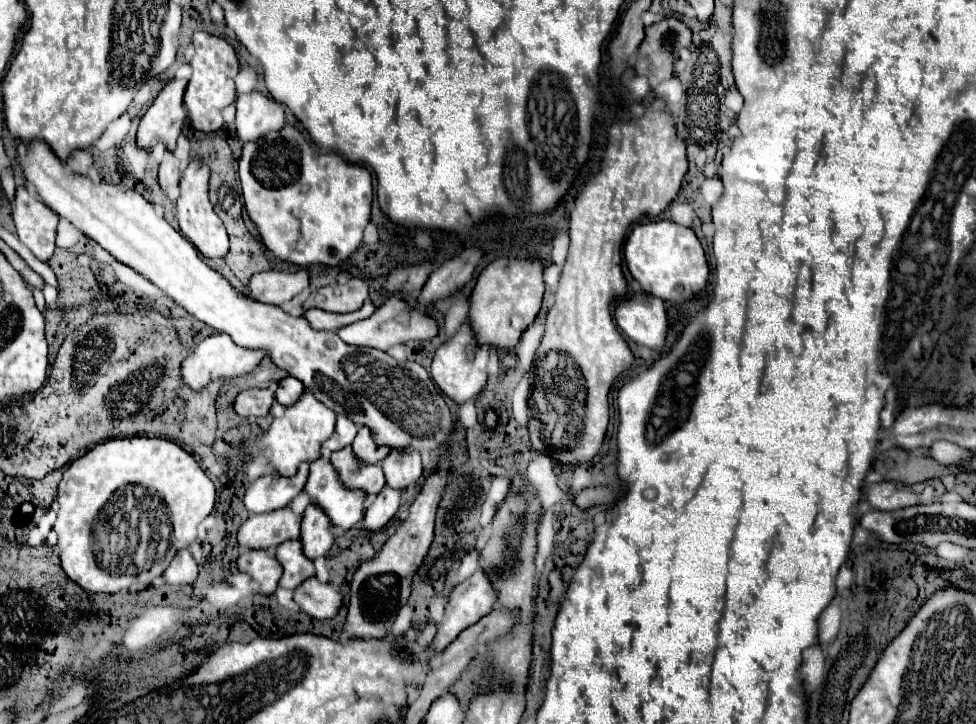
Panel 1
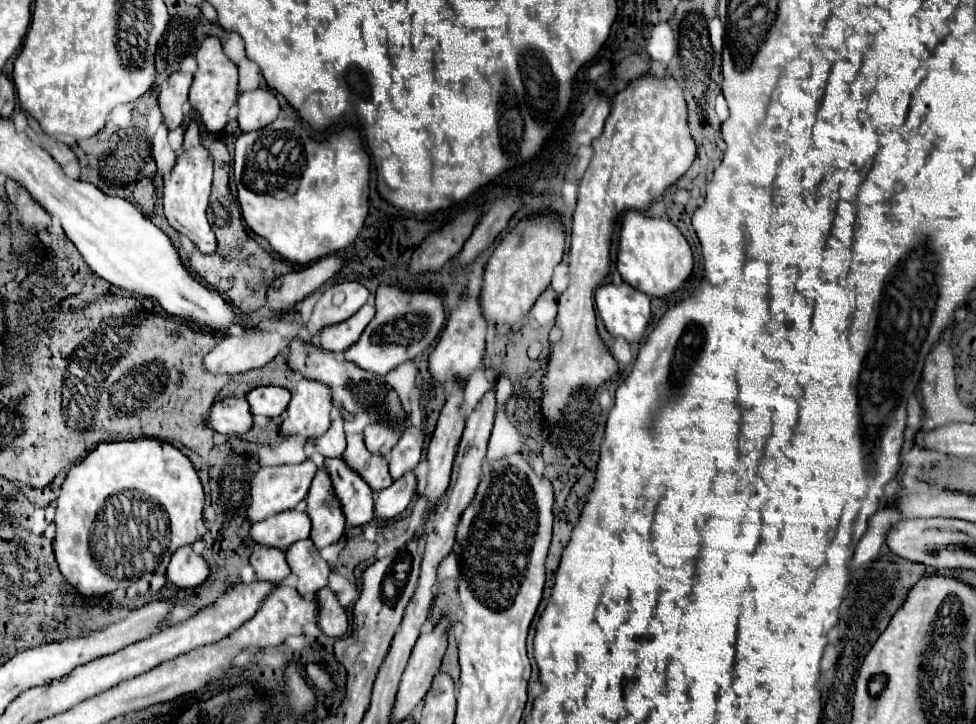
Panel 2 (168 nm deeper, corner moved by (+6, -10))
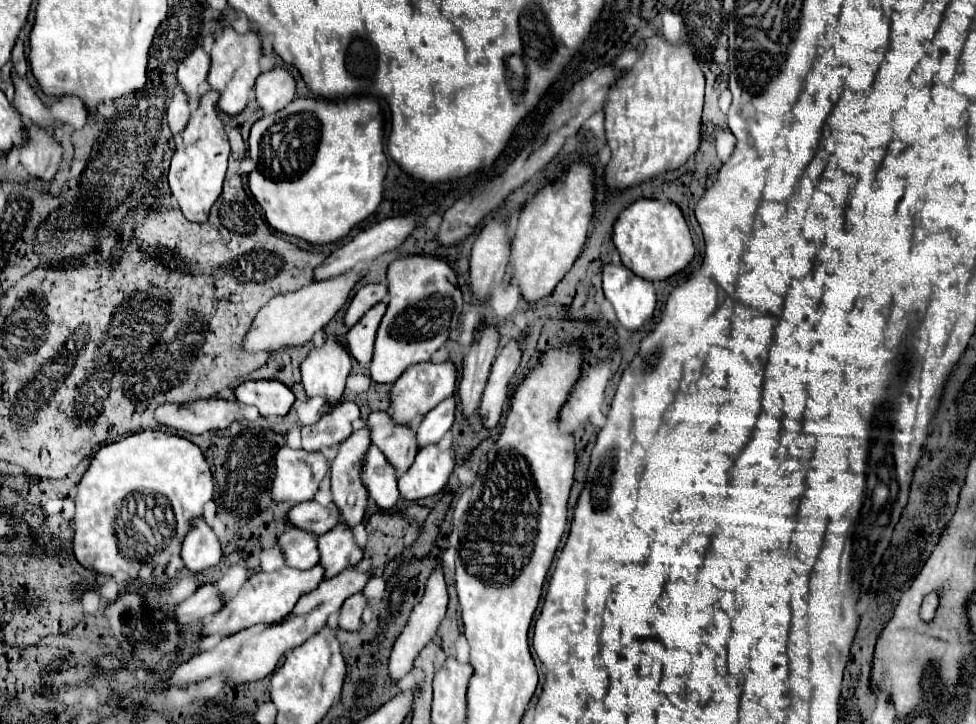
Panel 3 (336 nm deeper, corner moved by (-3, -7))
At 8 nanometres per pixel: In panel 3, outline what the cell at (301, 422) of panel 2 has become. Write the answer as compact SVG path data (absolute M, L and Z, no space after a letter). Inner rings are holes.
M327 336L327 340L319 348L313 348L301 364L307 396L323 396L329 404L339 402L349 372L351 354L335 340L335 336Z

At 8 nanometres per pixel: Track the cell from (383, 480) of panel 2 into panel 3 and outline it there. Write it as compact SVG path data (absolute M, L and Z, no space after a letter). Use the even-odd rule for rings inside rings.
M373 412L367 420L367 428L371 430L371 440L389 462L393 462L399 474L407 472L417 454L415 430L409 424L395 424L389 412Z

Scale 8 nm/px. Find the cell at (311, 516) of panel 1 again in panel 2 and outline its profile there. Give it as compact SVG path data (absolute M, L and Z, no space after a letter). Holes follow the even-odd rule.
M324 469L316 471L316 477L306 495L308 517L312 521L310 539L316 549L324 549L336 543L344 529L346 521L342 521L342 513L338 513L338 501L334 501L334 493L330 493L330 479Z

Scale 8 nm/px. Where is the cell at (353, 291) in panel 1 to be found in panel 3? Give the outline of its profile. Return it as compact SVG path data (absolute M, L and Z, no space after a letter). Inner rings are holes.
M365 284L365 286L361 286L357 290L357 294L353 296L347 312L345 312L345 326L347 328L355 326L369 308L373 308L377 302L381 302L385 298L385 294L387 294L385 284Z

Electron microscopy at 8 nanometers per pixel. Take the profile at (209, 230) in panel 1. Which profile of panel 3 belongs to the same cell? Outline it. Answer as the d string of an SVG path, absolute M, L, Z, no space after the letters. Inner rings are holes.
M209 90L201 96L199 108L195 114L189 118L185 130L179 136L179 144L173 152L171 158L171 168L169 168L169 186L173 196L179 202L181 212L185 214L187 220L191 222L205 222L209 216L209 208L221 194L225 170L227 170L227 160L229 160L229 140L225 134L225 126L221 118L217 116L217 102L219 102L219 92Z

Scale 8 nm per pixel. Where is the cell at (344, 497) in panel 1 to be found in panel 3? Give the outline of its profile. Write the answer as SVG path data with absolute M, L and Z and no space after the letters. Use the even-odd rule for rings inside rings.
M375 444L367 452L367 462L363 462L363 484L367 484L369 498L381 510L391 510L397 504L397 472Z

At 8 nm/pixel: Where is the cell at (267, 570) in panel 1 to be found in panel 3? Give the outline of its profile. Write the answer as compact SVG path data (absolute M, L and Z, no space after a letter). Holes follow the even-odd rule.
M289 528L281 538L279 546L285 552L287 566L307 570L319 562L319 548L317 548L317 536L301 530L301 528Z

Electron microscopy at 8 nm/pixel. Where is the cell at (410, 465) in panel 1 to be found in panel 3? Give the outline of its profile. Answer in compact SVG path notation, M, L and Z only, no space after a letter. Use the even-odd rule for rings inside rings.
M451 396L443 400L439 406L435 406L431 412L427 412L425 420L417 430L419 448L439 442L443 434L453 426L453 422L455 422L455 398Z

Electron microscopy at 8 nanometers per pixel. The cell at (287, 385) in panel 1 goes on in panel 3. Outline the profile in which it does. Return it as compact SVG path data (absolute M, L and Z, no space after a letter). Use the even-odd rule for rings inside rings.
M249 380L235 388L241 404L251 404L261 416L285 416L295 402L293 392L279 380Z

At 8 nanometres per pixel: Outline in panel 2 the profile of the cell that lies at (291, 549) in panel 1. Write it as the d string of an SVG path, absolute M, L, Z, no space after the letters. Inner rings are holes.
M310 539L298 541L286 549L286 561L292 575L296 575L296 591L302 597L312 597L318 589L326 587L330 565L320 557Z

